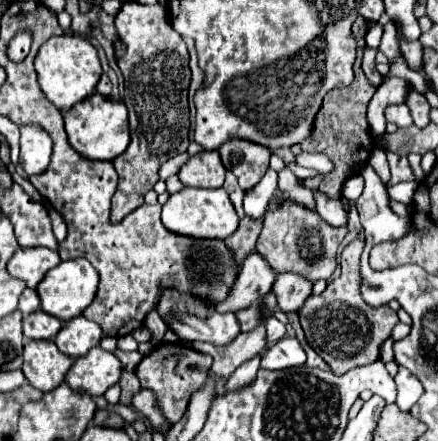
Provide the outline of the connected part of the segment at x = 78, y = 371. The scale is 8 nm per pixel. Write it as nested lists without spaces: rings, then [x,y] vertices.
[[[95,346],[73,362],[65,382],[71,386],[71,390],[101,396],[109,386],[119,382],[121,370],[121,362],[113,352]]]

